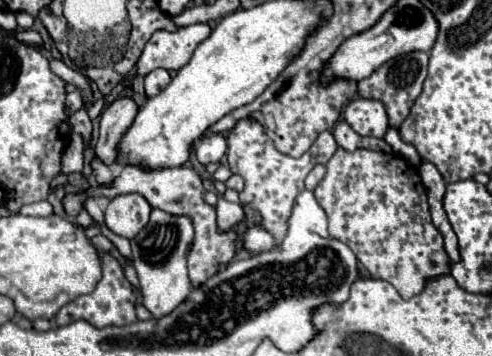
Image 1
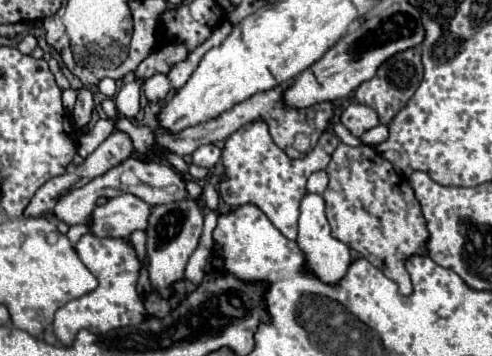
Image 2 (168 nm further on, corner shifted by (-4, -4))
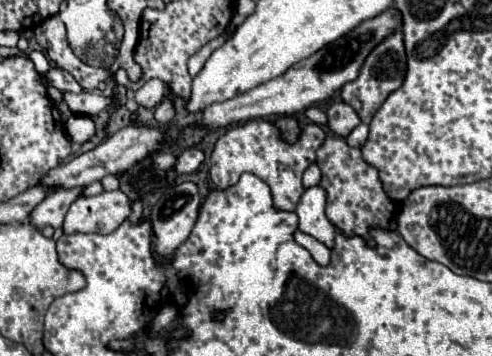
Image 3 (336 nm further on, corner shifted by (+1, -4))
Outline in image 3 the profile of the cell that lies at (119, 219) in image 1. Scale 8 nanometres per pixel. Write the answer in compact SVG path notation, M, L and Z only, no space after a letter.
M101 192L97 196L79 196L63 222L65 234L75 232L113 232L131 214L131 200L121 192Z

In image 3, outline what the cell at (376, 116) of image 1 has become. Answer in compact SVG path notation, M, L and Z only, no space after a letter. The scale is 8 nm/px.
M337 102L327 110L327 126L333 134L347 138L349 132L359 124L361 120L357 120L357 114L353 112L353 108L349 108L349 104L345 102Z

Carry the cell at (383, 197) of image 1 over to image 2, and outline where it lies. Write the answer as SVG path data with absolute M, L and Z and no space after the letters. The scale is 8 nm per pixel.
M340 144L336 148L336 152L332 154L332 160L330 160L326 172L330 176L330 184L324 190L322 198L326 202L326 218L330 222L332 236L338 238L340 242L344 242L348 248L356 250L370 264L380 268L390 280L394 280L398 284L400 294L410 296L412 282L410 282L410 274L406 270L406 262L412 254L428 256L428 238L430 238L426 220L420 210L420 202L418 202L410 182L406 178L402 178L394 170L394 166L386 158L382 158L376 150L372 150L370 146L352 148L352 146Z

